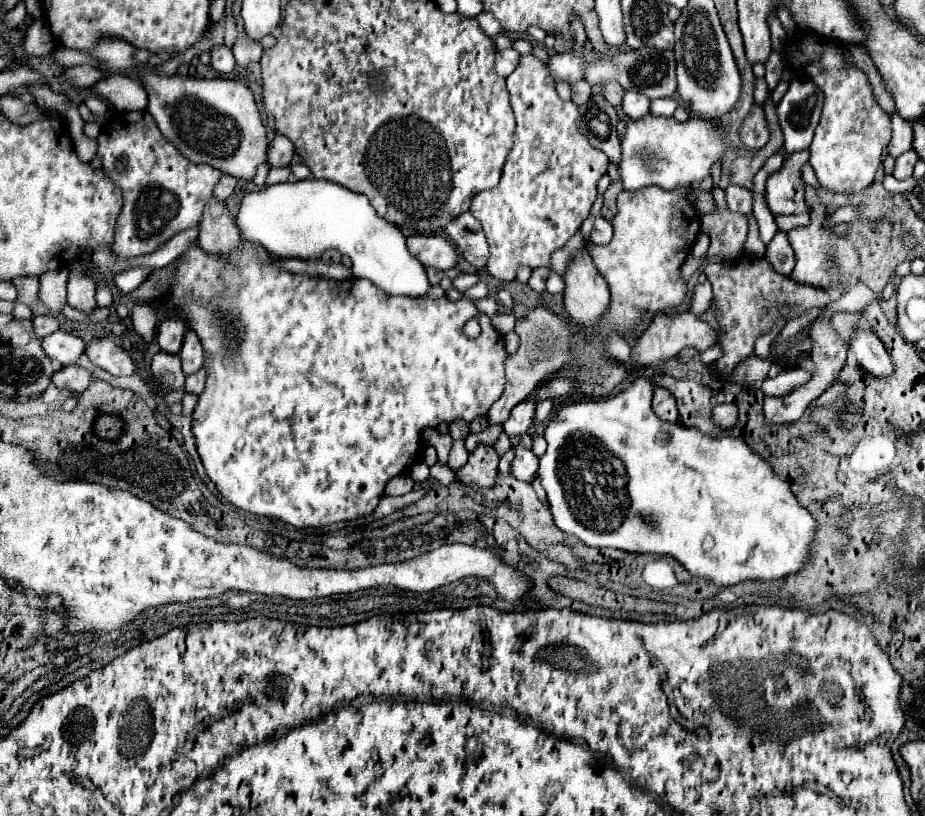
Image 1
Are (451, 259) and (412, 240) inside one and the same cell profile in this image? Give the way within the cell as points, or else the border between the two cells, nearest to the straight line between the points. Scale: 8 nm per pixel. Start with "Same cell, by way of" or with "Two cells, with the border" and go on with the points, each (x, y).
Same cell, by way of (434, 245)

